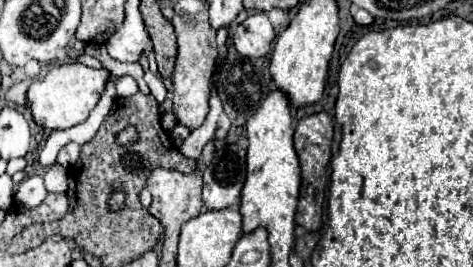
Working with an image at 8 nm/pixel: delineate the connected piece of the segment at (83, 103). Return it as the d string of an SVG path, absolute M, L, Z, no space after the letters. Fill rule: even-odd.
M79 62L51 68L45 78L35 80L27 90L27 106L31 108L35 124L47 132L53 132L53 130L67 130L71 126L85 122L105 90L107 76L109 76L107 70L95 70Z

